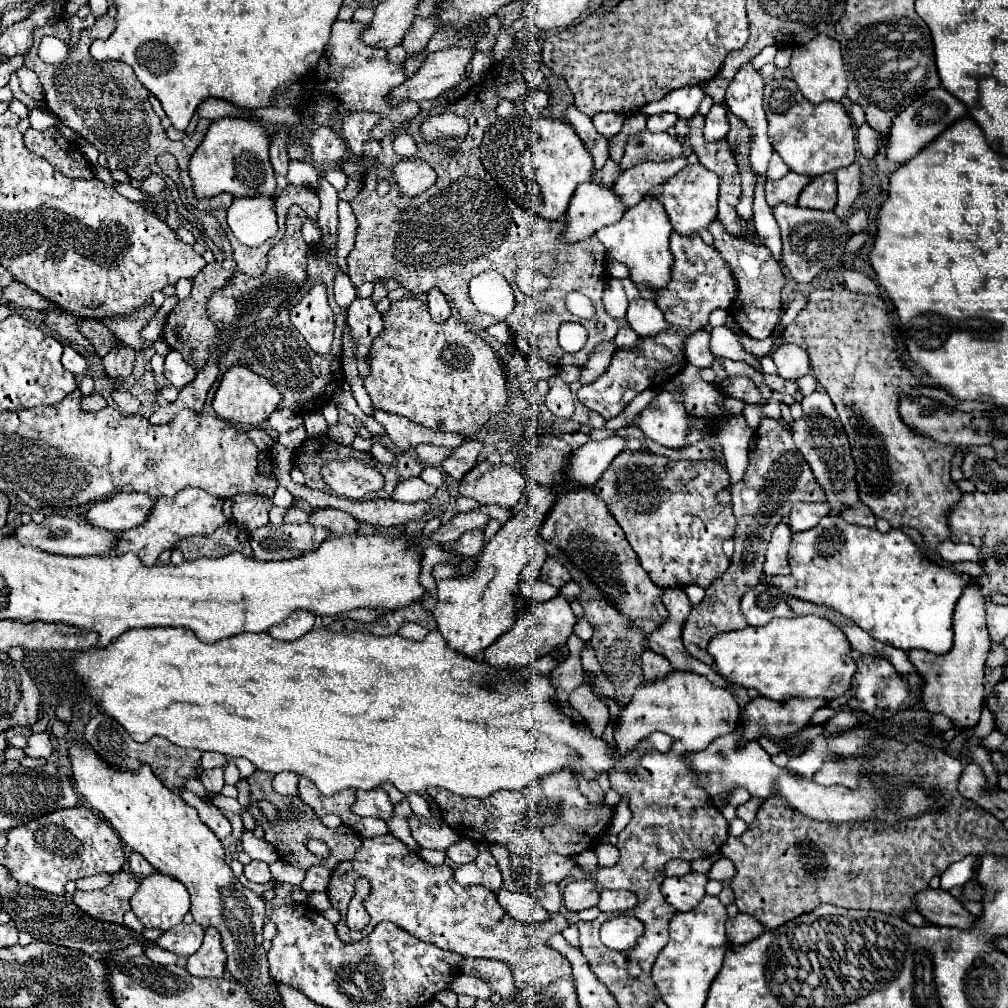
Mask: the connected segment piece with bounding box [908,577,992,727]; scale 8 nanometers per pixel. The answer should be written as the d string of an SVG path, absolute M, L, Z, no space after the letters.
M970 577L962 597L954 609L954 645L948 653L936 655L930 651L908 651L910 661L924 677L924 707L930 713L944 713L960 727L974 727L980 719L984 703L984 663L990 653L992 641L986 627L986 601L980 593L978 577Z

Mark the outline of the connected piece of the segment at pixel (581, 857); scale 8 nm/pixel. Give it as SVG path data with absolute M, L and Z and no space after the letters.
M586 849L578 854L576 859L578 866L581 868L596 868L594 864L598 864L595 852L590 849Z

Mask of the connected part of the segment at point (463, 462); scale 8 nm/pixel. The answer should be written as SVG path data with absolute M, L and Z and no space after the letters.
M464 441L460 447L456 447L452 451L452 455L448 459L442 461L442 471L446 471L450 477L460 479L466 471L472 469L472 465L476 465L478 453L482 449L480 441Z

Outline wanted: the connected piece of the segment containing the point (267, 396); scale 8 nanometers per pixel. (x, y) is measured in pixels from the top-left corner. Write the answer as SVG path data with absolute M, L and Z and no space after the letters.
M234 365L232 369L228 369L222 375L220 387L212 399L212 407L214 407L216 415L222 417L224 421L242 423L242 425L260 425L272 415L272 411L278 407L280 399L282 399L280 393L276 391L276 387L272 387L272 383L268 379L260 377L246 365Z

